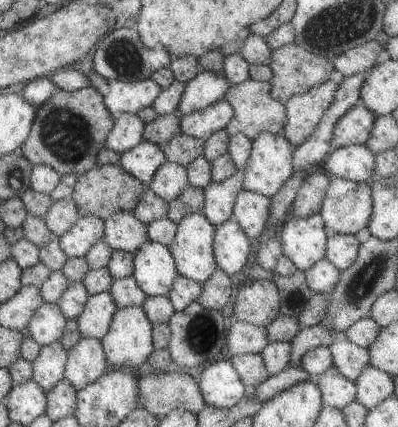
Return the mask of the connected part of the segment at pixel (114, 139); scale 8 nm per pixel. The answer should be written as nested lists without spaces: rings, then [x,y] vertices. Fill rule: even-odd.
[[[123,113],[114,120],[114,125],[104,140],[104,148],[121,155],[143,140],[143,129],[143,121],[136,114]]]

